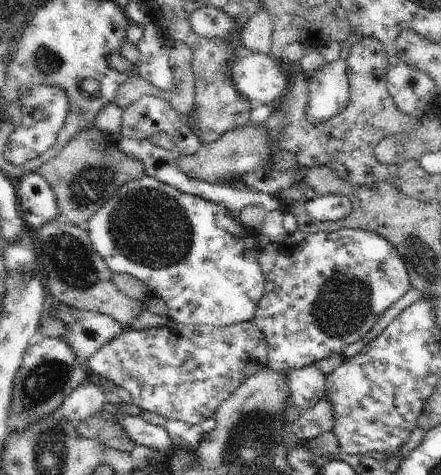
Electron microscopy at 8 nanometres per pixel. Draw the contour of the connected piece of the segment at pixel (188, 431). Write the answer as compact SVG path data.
M210 417L195 425L184 421L168 420L164 428L168 431L171 442L178 450L194 454L203 439L215 429L216 425L216 419Z

